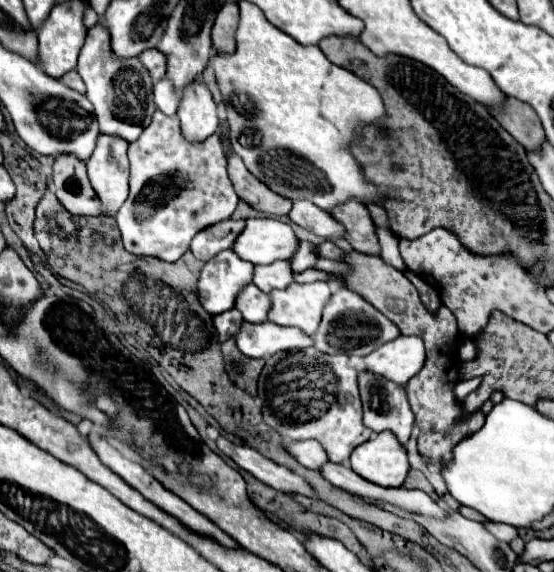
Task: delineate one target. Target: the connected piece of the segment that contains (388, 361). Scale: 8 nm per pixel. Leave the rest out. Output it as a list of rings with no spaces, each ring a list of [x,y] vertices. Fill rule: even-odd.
[[[398,336],[362,358],[362,370],[378,374],[394,384],[404,386],[424,366],[426,352],[422,338]]]

